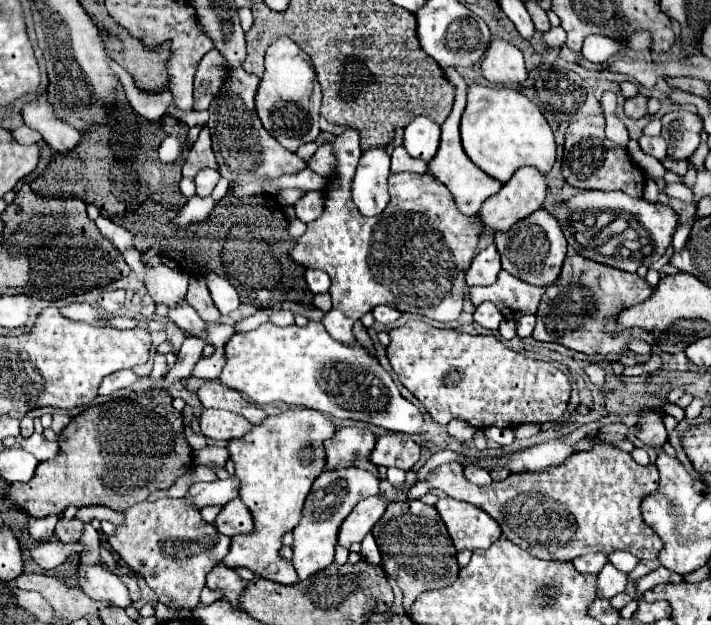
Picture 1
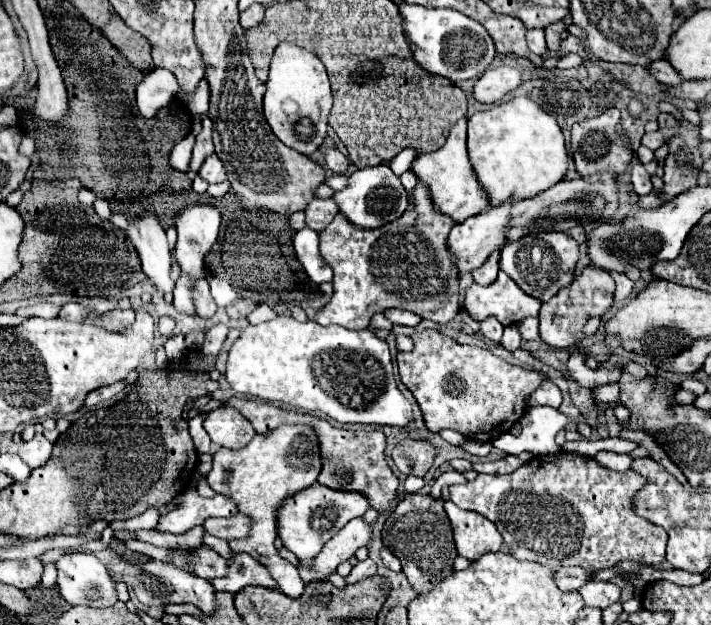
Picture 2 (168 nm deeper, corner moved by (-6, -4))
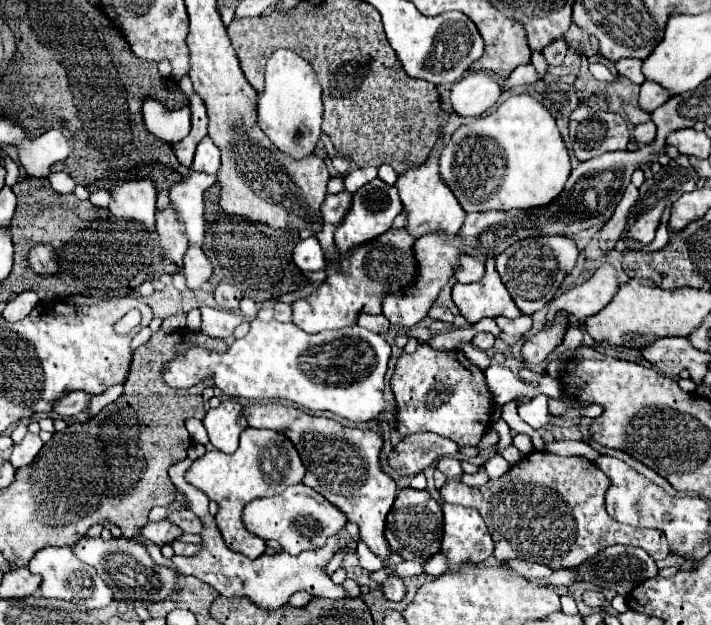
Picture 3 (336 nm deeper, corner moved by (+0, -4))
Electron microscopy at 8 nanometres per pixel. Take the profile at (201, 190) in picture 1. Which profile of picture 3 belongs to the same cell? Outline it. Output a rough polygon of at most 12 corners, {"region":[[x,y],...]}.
{"region":[[208,136],[196,148],[192,170],[216,174],[220,150]]}

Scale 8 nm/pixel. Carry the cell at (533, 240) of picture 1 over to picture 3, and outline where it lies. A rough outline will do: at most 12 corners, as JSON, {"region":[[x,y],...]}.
{"region":[[568,236],[524,238],[496,270],[522,314],[542,310],[574,268]]}

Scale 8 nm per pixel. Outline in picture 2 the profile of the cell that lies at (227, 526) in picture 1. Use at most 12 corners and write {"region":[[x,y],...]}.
{"region":[[246,514],[208,518],[208,534],[230,542],[250,534]]}

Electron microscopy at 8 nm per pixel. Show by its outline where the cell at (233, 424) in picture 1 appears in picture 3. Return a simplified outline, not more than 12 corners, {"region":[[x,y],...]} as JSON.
{"region":[[236,400],[210,408],[204,422],[210,442],[226,454],[244,430]]}

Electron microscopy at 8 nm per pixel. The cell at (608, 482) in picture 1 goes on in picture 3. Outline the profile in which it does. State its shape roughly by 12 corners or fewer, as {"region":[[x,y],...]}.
{"region":[[536,450],[498,482],[448,480],[494,558],[576,568],[614,544],[654,560],[660,530],[608,516],[608,476]]}

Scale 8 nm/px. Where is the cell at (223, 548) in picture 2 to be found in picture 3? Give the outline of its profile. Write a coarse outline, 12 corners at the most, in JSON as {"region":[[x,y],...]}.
{"region":[[168,520],[146,524],[144,538],[164,546],[182,536]]}

